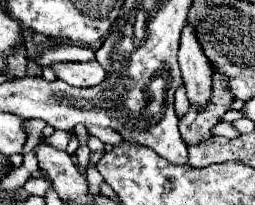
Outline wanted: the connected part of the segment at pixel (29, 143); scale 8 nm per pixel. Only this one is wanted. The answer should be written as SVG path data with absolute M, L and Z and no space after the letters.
M28 119L26 121L27 131L29 133L28 139L23 146L23 153L29 152L35 147L42 135L42 129L46 126L46 123L41 119Z

